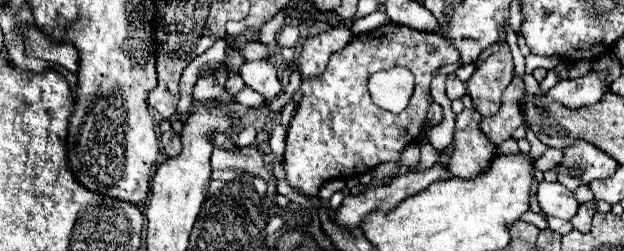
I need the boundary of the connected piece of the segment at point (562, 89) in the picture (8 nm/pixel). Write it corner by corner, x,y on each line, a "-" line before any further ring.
589,72
577,80
561,80
547,92
547,100
559,102
569,110
597,104
605,96
603,76
605,72

